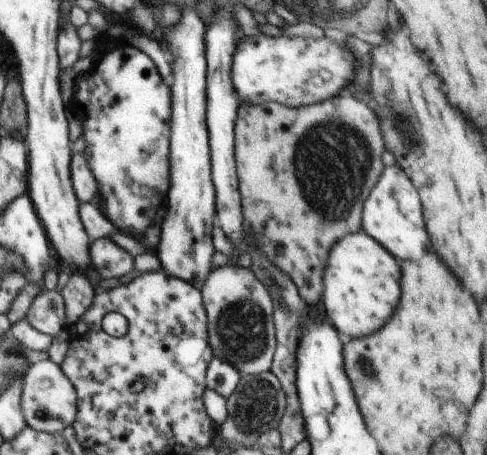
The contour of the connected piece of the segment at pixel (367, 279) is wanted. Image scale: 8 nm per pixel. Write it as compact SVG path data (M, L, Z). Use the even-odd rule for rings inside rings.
M363 231L341 237L327 255L321 307L335 329L349 337L367 337L385 325L401 297L401 267Z

